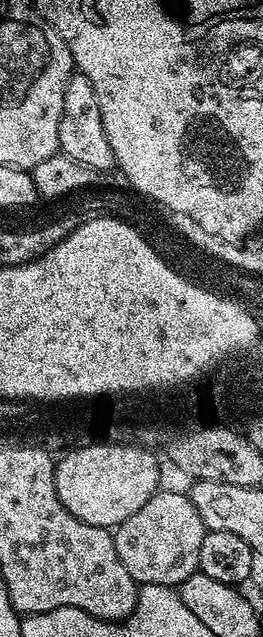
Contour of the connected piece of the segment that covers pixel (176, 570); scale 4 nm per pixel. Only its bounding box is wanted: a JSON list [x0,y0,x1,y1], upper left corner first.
[114,490,205,586]

